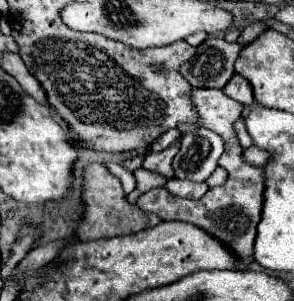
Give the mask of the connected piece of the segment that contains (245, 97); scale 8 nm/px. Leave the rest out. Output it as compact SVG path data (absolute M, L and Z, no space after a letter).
M237 73L229 79L229 83L223 87L223 91L227 91L229 97L233 97L235 101L239 101L243 105L251 105L255 101L251 85L241 75L237 75Z

